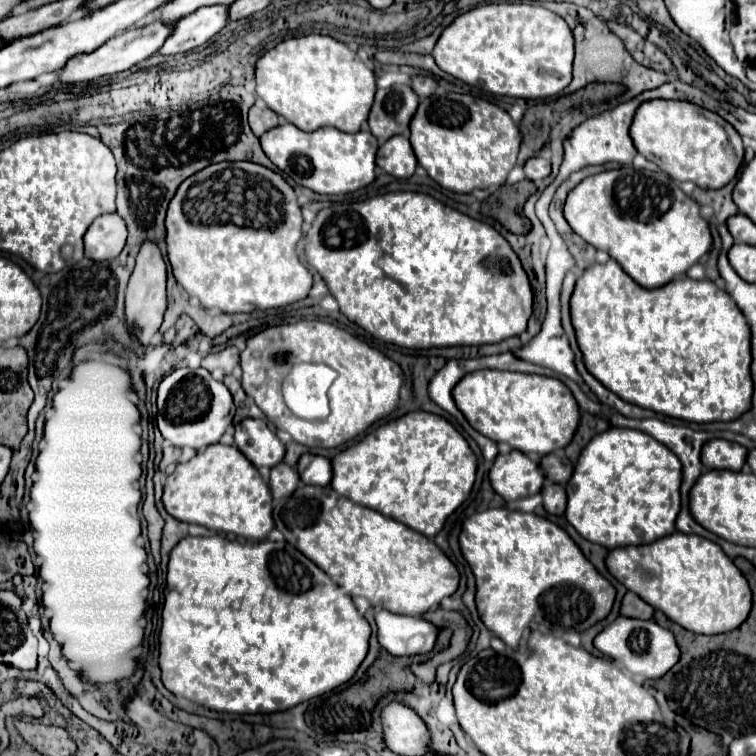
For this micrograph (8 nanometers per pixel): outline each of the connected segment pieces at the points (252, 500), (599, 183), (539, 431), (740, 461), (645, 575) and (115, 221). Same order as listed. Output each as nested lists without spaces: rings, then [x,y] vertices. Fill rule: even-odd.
[[[163,440],[159,470],[167,475],[162,502],[166,512],[174,518],[254,540],[264,540],[274,528],[270,488],[236,446],[212,444],[204,450],[196,450],[190,446],[180,448]],[[183,462],[186,464],[180,464]]]
[[[622,166],[582,180],[564,206],[572,230],[608,252],[644,288],[660,288],[692,268],[710,248],[712,234],[696,200],[686,196],[666,172]]]
[[[478,370],[466,374],[454,388],[454,400],[466,420],[494,442],[508,442],[524,454],[546,456],[558,448],[566,448],[580,422],[580,406],[574,394],[558,378],[536,374]]]
[[[710,440],[702,450],[702,464],[710,470],[742,470],[746,464],[748,448],[728,442],[728,440]]]
[[[674,532],[648,546],[610,550],[606,566],[628,590],[696,634],[730,632],[748,618],[752,608],[752,592],[744,574],[718,544],[696,534]]]
[[[118,212],[102,214],[90,224],[84,236],[84,254],[86,258],[96,262],[112,260],[122,252],[126,236],[128,228],[126,222],[122,222],[122,218],[118,216]]]

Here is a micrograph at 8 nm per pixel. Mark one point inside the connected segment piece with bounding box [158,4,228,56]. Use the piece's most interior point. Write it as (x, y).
(192, 31)

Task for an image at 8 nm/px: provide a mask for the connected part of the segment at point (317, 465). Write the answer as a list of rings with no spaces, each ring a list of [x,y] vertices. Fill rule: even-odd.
[[[304,454],[298,460],[298,474],[304,484],[328,486],[332,480],[332,466],[330,460],[316,454]]]

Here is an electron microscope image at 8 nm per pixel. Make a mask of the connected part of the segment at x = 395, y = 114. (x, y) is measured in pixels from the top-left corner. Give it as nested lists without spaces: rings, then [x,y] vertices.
[[[394,84],[392,88],[378,90],[368,116],[370,132],[380,144],[396,134],[406,134],[418,104],[420,98],[410,88],[410,84]]]

